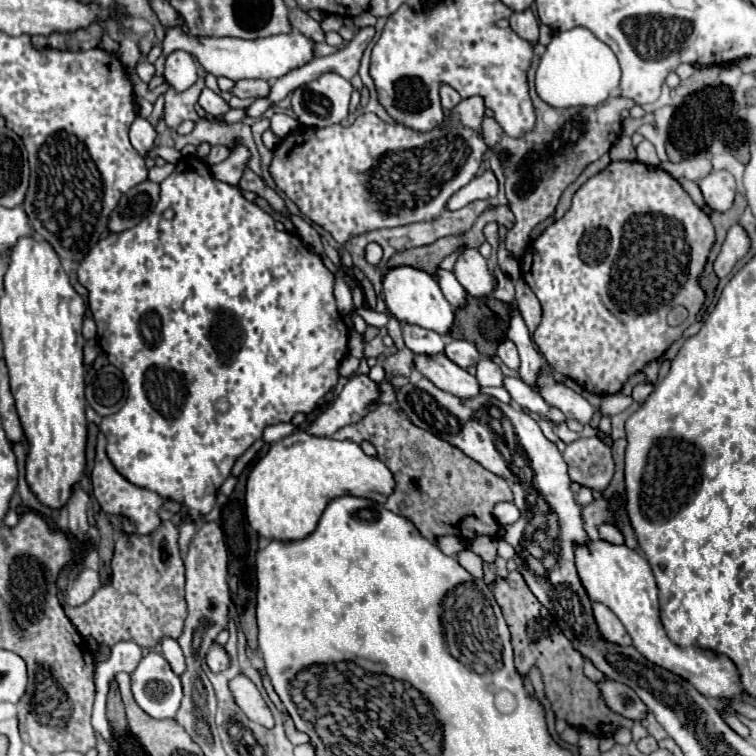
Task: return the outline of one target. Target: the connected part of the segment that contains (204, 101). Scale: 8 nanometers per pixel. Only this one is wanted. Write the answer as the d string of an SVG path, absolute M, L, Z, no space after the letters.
M205 88L205 90L201 92L199 104L201 104L201 108L203 108L207 114L211 114L211 116L215 116L215 118L223 118L223 116L231 110L229 104L227 104L221 96L217 96L215 92L211 92L209 88Z

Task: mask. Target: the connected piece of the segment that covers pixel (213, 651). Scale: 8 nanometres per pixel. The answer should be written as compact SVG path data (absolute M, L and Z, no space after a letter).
M213 642L209 646L209 652L207 652L207 666L211 672L223 672L225 668L229 668L229 654L225 650L225 646Z

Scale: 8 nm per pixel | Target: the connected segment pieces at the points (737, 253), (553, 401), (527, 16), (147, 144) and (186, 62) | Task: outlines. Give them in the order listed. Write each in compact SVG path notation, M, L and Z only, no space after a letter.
M733 224L727 232L727 238L723 242L723 248L715 260L715 274L719 278L725 278L733 266L751 250L751 236L741 224Z
M541 370L541 376L537 376L537 388L541 388L541 396L547 404L559 408L567 418L575 418L581 424L591 422L595 408L577 392L567 388L565 384L555 382L549 370Z
M527 10L527 12L513 12L509 16L509 26L523 40L527 40L531 44L539 42L539 22L535 20L531 10Z
M137 116L137 120L131 124L131 128L129 128L129 140L131 140L131 144L133 144L133 148L141 154L141 156L145 156L147 154L147 150L153 146L153 140L155 140L155 130L153 130L153 126L145 120L145 118L141 118L141 116Z
M177 50L167 56L163 74L165 74L165 82L171 88L175 88L177 92L183 92L195 84L195 80L199 78L199 68L191 54Z

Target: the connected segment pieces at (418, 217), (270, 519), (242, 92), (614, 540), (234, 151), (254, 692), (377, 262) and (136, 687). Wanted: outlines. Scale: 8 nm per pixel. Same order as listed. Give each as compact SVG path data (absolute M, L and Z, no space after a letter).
M469 96L453 108L439 128L417 132L403 124L387 124L373 112L363 112L351 126L333 124L327 128L301 126L279 142L273 152L269 172L277 184L311 222L325 228L339 246L365 232L381 228L397 228L413 222L429 222L441 216L447 200L469 184L487 150L481 136L481 118L485 114L485 100Z
M299 430L275 444L257 460L245 492L245 512L251 528L265 540L303 540L317 528L321 512L337 496L357 496L383 504L395 488L389 468L367 456L359 444L309 436Z
M237 80L233 86L233 96L237 98L259 98L267 96L269 82L265 80Z
M601 524L599 526L599 536L611 544L623 544L625 536L621 536L621 530L615 524Z
M237 146L237 148L231 148L231 156L225 162L211 166L211 172L215 174L217 180L235 186L239 184L239 178L243 168L247 166L247 160L249 160L249 152L243 146Z
M239 674L235 676L231 682L231 692L235 696L235 702L237 706L245 712L245 716L265 728L273 728L275 726L275 720L273 720L273 714L269 710L269 706L265 704L261 692L257 690L257 686L245 676L245 674Z
M369 242L365 246L365 260L377 270L381 266L381 260L383 260L383 248L377 242Z
M155 650L147 652L131 672L131 690L141 710L151 718L173 718L181 706L181 680Z

